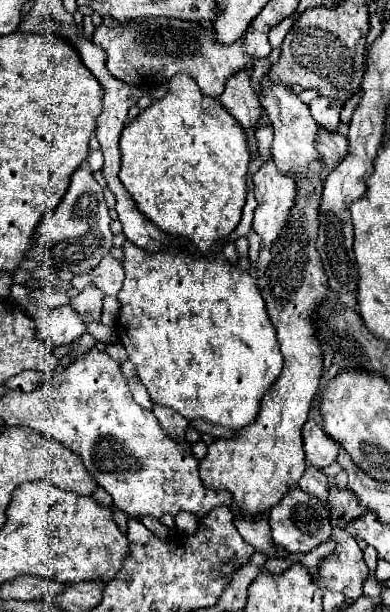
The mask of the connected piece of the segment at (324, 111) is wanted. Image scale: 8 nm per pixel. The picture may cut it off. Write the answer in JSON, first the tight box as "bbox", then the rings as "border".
{"bbox":[309,97,341,131],"border":[[[315,97],[309,103],[311,115],[315,117],[315,121],[323,127],[323,129],[333,129],[337,131],[339,127],[339,111],[341,107],[335,101],[329,101],[327,97]]]}

